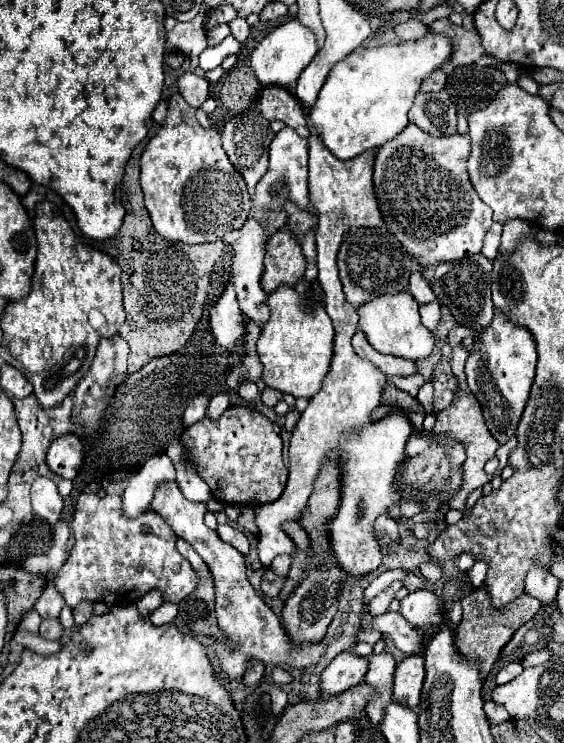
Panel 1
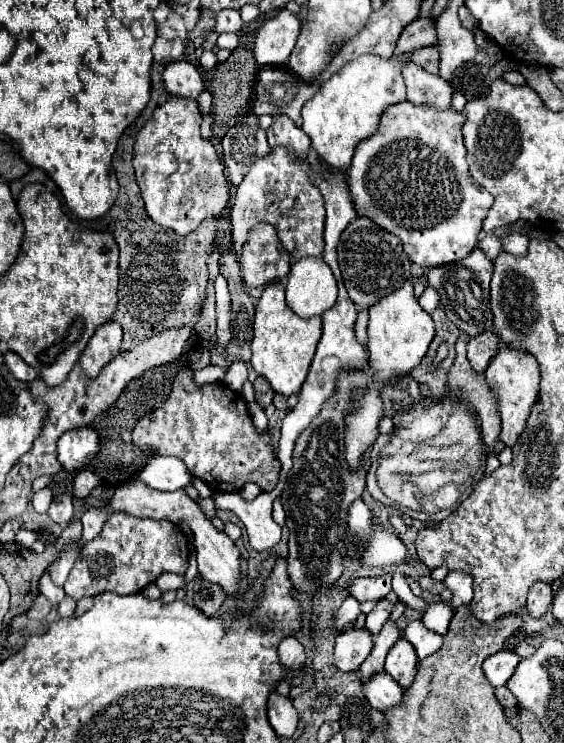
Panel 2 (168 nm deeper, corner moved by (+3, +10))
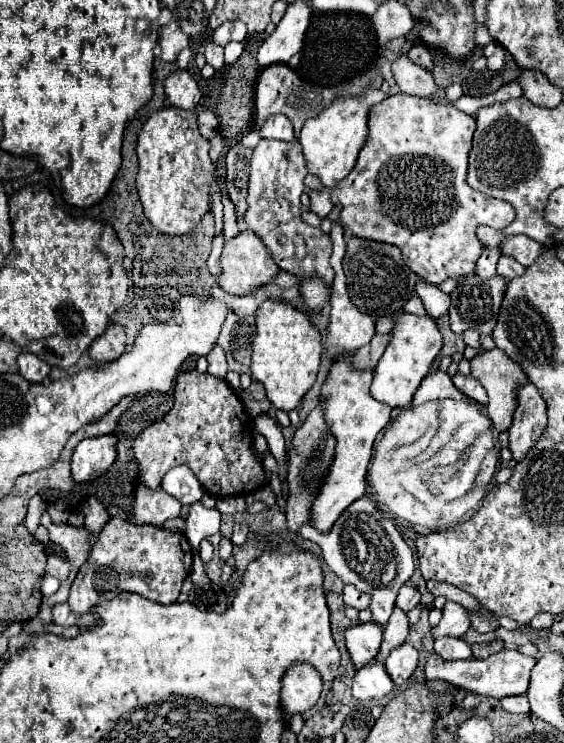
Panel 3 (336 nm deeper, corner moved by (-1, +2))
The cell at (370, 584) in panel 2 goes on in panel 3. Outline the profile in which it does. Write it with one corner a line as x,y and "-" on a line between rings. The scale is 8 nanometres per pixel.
345,585
345,589
343,589
343,599
345,599
345,605
355,607
355,609
359,609
359,611
369,607
369,595
363,593
363,591
359,591
359,589
353,587
353,585

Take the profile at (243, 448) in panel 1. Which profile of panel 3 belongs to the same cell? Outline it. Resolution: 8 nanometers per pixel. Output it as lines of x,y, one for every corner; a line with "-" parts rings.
183,371
175,379
175,405
157,423
141,431
133,441
137,473
143,485
157,489
163,475
177,465
187,465
213,497
247,495
265,483
265,469
251,451
249,417
225,379
209,373

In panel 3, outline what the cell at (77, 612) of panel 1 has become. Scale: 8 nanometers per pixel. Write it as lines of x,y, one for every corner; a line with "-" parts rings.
57,603
51,607
51,619
55,625
63,625
63,627
71,627
71,625
79,625
79,627
85,627
89,625
89,619
91,615
83,615
83,617
77,617
67,603

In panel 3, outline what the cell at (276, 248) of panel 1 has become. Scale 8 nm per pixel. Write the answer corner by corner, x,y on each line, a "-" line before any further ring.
247,229
225,243
219,265
221,265
219,287
229,295
247,295
249,289
267,285
279,273
279,267
275,265
275,261
267,253
263,241
253,231
247,231

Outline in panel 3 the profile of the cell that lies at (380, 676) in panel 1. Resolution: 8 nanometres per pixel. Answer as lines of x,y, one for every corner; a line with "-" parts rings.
399,607
393,609
393,615
389,619
389,623
385,625
385,631
383,631
383,643
381,643
381,649
379,649
379,655
375,657
377,661
385,661
389,651
395,649
397,645
405,643
409,635
409,619
405,615
405,611
401,611

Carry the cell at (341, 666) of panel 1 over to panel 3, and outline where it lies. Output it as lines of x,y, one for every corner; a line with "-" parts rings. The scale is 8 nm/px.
375,621
355,623
345,631
345,639
347,639
349,655
355,663
355,667
359,667
359,665
365,665
371,659
375,659
381,639
383,639
383,627
377,625

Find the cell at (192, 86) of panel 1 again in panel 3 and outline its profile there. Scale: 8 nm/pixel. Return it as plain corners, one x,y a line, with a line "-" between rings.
175,71
165,79
165,95
171,101
173,107
179,109
195,109
195,105
201,99
201,91
187,71

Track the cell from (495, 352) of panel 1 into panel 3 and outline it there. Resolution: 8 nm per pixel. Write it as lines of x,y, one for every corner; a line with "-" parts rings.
527,383
525,387
519,389
517,401
519,407
509,427
509,451
515,461
521,461
541,437
547,425
547,413
545,413
545,401
533,387
533,383

